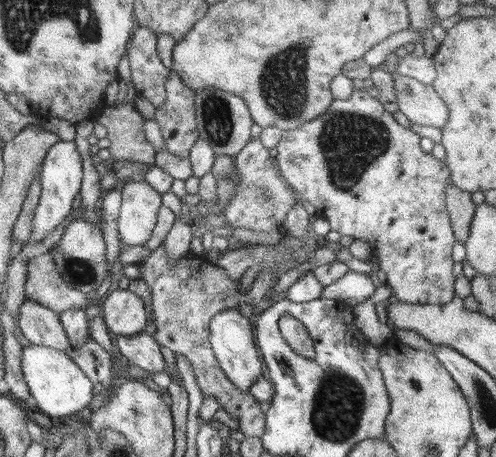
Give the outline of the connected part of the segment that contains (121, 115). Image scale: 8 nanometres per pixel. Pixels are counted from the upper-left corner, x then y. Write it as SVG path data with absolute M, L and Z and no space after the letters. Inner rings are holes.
M125 101L116 107L106 106L95 122L99 126L104 126L108 132L107 138L111 143L108 149L110 150L112 164L118 164L123 161L142 162L149 165L154 164L156 151L145 137L145 133L143 132L144 120L134 103Z

